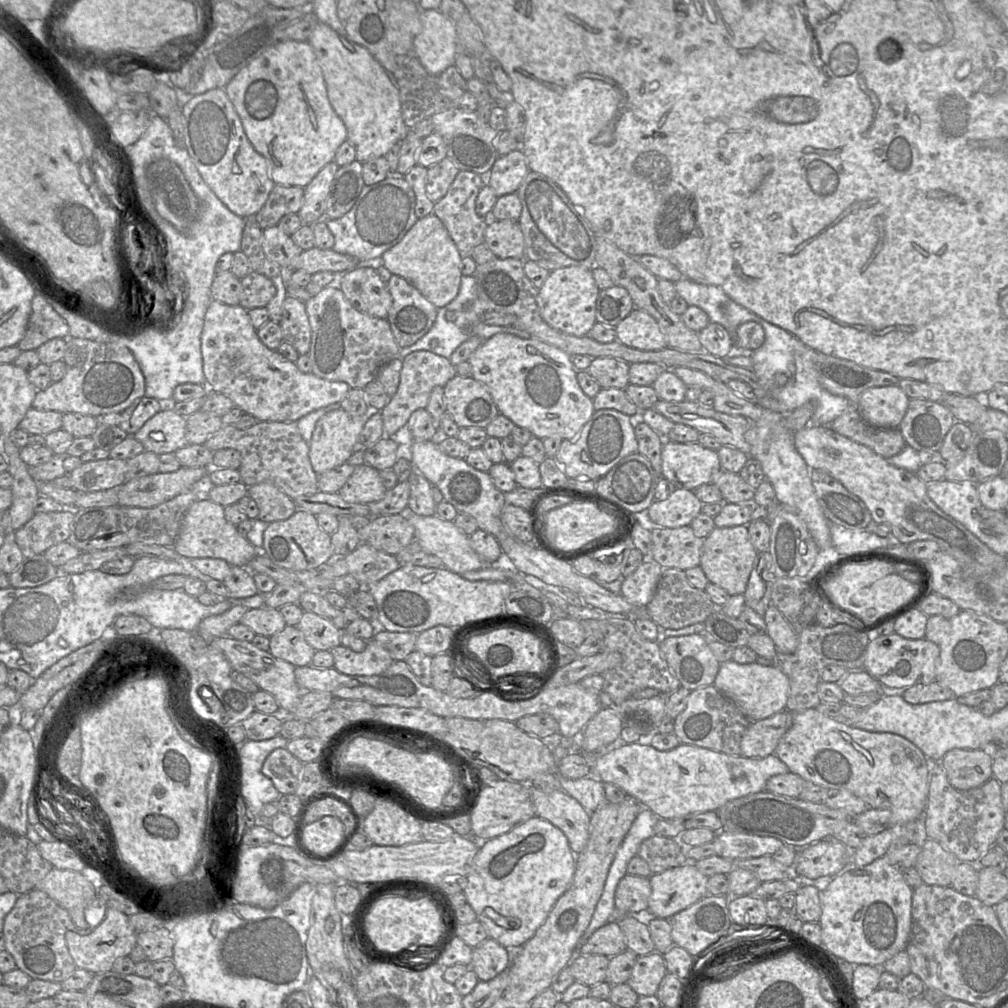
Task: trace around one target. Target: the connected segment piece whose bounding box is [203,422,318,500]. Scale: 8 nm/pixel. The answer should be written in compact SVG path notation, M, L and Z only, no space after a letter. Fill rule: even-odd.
M257 422L244 430L226 425L211 435L203 445L212 452L227 448L239 451L241 482L248 487L270 482L293 500L318 492L318 475L311 466L309 444L302 438L296 422Z

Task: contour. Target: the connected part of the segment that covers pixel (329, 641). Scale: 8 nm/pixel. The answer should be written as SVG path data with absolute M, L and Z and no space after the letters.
M304 611L296 627L301 631L307 643L316 651L330 651L341 645L342 630L315 613Z

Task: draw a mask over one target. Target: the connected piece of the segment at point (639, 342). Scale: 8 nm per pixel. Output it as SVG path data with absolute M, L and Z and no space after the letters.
M633 309L616 327L616 340L642 351L661 350L667 346L657 321L645 311Z

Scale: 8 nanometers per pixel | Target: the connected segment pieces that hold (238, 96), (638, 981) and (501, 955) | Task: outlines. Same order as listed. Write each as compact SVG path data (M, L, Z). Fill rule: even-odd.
M277 41L243 67L224 88L254 149L267 161L270 177L282 186L306 187L347 140L344 122L327 95L322 69L308 41Z
M655 951L638 956L627 983L639 996L654 996L666 974L664 956Z
M488 937L473 948L470 969L480 981L488 981L507 969L511 961L512 952Z

